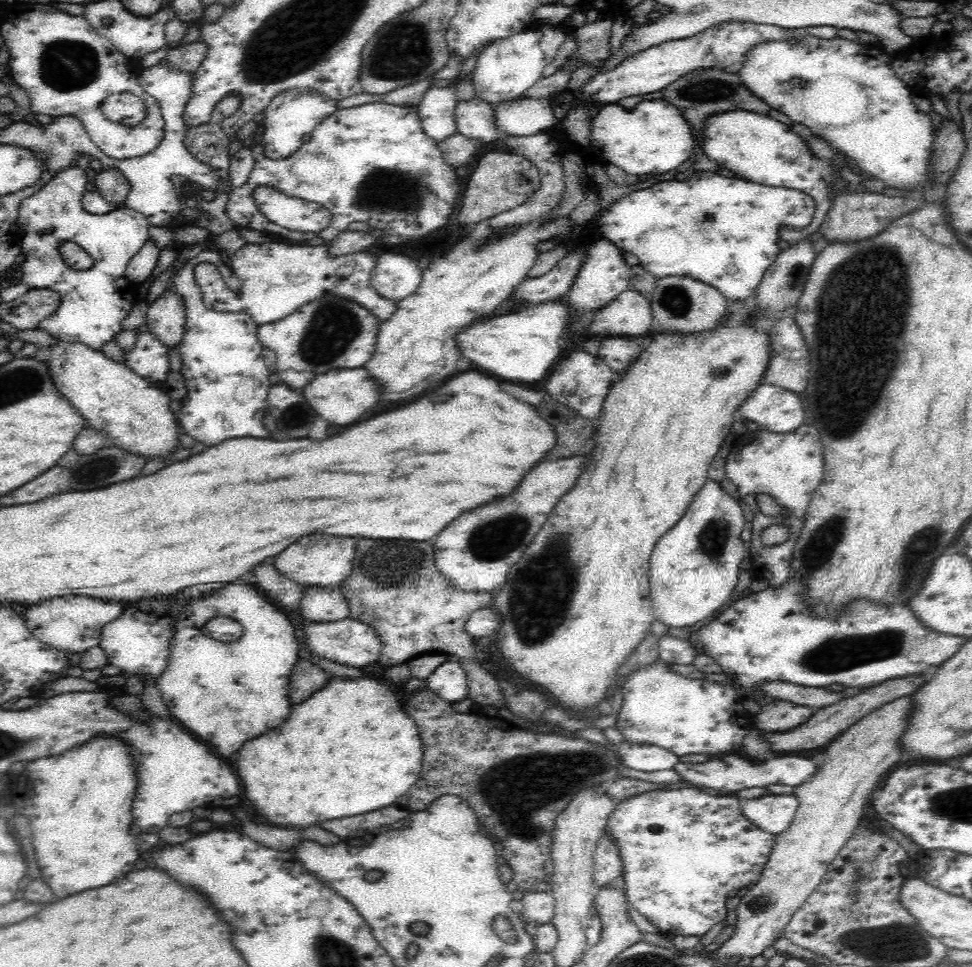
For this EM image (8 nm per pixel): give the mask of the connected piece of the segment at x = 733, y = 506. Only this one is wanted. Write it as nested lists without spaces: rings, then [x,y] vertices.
[[[708,479],[699,488],[682,520],[658,540],[650,558],[650,600],[656,620],[686,628],[730,604],[740,562],[748,553],[740,538],[744,522],[738,500],[726,494],[718,481]]]

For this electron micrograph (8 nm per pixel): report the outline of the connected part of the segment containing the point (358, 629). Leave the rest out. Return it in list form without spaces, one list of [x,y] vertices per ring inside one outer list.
[[[348,617],[334,622],[314,622],[306,626],[306,634],[301,644],[310,648],[313,654],[326,660],[362,669],[364,666],[378,664],[382,641],[380,635],[370,625]]]

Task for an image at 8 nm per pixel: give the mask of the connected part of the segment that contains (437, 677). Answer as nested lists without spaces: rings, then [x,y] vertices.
[[[446,660],[440,663],[424,683],[428,684],[432,692],[450,704],[467,698],[466,673],[459,662]]]

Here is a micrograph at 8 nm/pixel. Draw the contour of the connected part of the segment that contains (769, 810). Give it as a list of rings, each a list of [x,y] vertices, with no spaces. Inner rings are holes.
[[[762,794],[742,800],[742,812],[752,824],[774,836],[786,832],[795,820],[798,799],[794,795]]]

